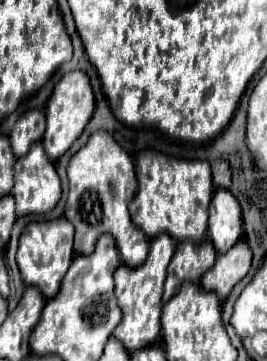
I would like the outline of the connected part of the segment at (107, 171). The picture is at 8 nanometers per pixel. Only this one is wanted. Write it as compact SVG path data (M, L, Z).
M106 131L92 133L90 141L70 159L68 165L70 193L64 217L74 225L74 253L88 255L96 247L100 235L110 233L116 239L122 263L136 269L148 257L148 239L132 225L128 205L136 195L136 171L132 157Z

